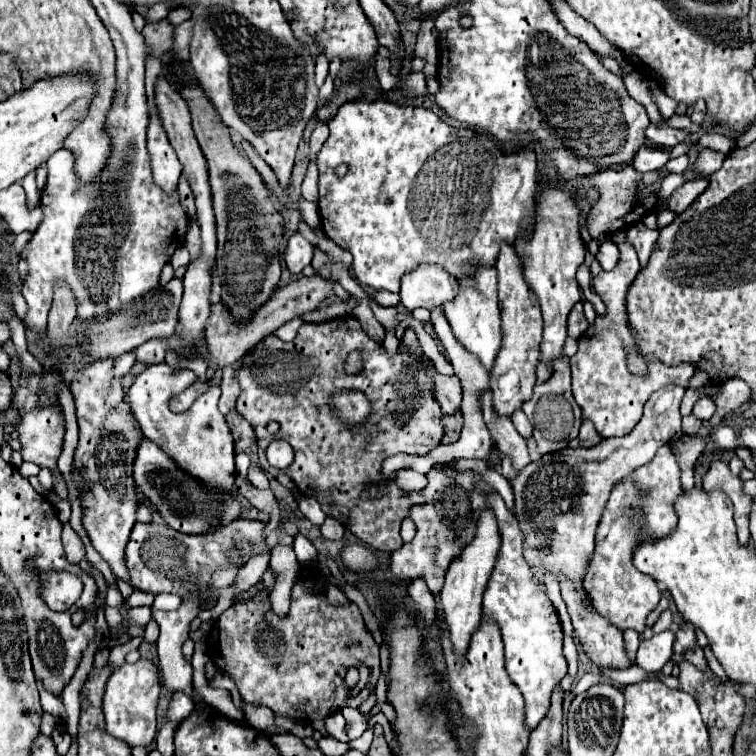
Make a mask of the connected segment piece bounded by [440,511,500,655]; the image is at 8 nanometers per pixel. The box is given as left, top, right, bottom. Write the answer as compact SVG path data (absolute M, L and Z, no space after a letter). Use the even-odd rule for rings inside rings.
M482 513L476 525L476 537L464 547L464 553L452 561L446 573L444 589L440 591L440 603L444 605L444 619L450 629L450 641L454 643L454 653L464 655L470 643L472 633L480 625L480 609L482 595L488 583L488 573L492 573L492 565L496 563L496 553L500 551L500 529L496 525L496 517L492 513Z

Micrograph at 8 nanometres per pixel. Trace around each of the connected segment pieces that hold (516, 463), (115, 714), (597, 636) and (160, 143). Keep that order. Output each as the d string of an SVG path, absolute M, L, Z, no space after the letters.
M486 391L482 395L482 407L484 407L484 421L490 429L492 439L498 443L498 451L512 459L512 467L516 471L524 469L524 465L530 465L532 459L528 455L526 439L522 435L518 435L518 431L514 429L514 425L508 417L496 415L496 411L492 409L492 393L490 391Z
M138 659L136 663L124 663L108 679L104 693L104 715L106 729L112 737L126 741L130 747L150 745L156 735L156 707L160 699L160 679L158 669L148 659Z
M560 577L560 585L562 585L562 597L568 605L568 613L570 613L570 619L572 619L572 625L574 625L574 633L578 635L586 655L598 665L598 667L612 667L612 669L624 669L624 667L630 667L630 659L626 657L626 651L624 651L624 639L622 639L622 631L612 625L606 617L598 615L596 609L590 605L590 599L584 591L580 591L568 577Z
M156 111L150 113L150 125L148 125L148 151L150 151L150 161L152 161L152 173L154 181L166 191L172 193L178 187L178 179L182 173L182 165L176 157L176 151L172 149L160 115Z

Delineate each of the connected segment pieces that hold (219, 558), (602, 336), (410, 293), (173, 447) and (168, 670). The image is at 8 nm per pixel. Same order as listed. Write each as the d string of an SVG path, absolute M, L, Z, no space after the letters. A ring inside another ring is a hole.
M236 519L228 527L222 527L214 533L206 535L184 535L174 531L168 525L146 525L136 523L128 545L126 545L126 567L130 573L130 583L136 589L158 593L176 593L182 599L186 595L196 595L198 591L218 595L224 587L230 587L234 583L234 577L240 567L228 563L228 553L238 547L242 551L244 561L250 557L262 553L266 549L266 543L262 539L266 523L262 521L248 521L248 519Z
M620 243L618 249L620 249L618 265L612 271L608 273L602 271L598 277L592 279L592 285L596 293L602 297L602 301L606 303L608 313L606 317L598 317L596 323L588 327L588 331L578 341L578 353L570 359L574 399L582 409L582 417L590 419L602 437L628 435L640 421L644 403L656 389L671 383L687 389L690 377L694 375L694 367L690 363L678 367L666 367L664 363L658 361L646 361L650 371L646 377L632 375L628 371L626 367L628 349L638 351L638 345L636 345L636 337L628 329L624 307L626 307L626 291L632 285L636 273L640 271L640 263L636 249L632 249L630 243Z
M418 265L416 269L412 269L410 273L406 273L402 277L400 301L408 311L414 311L418 307L434 309L434 307L438 307L438 305L442 305L444 301L450 301L450 299L454 299L452 277L448 273L444 273L444 269L440 269L440 265Z
M166 363L150 365L130 387L128 399L132 411L142 427L144 437L156 441L156 445L160 445L160 449L164 449L164 453L176 461L176 465L182 465L180 469L192 473L192 477L204 481L206 485L212 485L212 489L228 489L228 493L234 493L234 439L224 415L216 407L220 387L212 385L186 413L178 415L168 409L170 397L184 391L194 379L196 375L192 371L172 371Z
M200 593L200 601L182 601L182 605L176 611L158 611L152 609L152 617L160 625L160 639L158 639L158 657L160 657L160 669L164 675L164 685L168 691L184 691L192 695L192 665L182 655L182 643L188 639L190 623L198 617L200 611L212 609L216 601L208 601L204 605L204 595Z

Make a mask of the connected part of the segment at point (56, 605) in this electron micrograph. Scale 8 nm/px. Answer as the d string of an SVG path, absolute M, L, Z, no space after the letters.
M68 571L48 573L48 577L44 577L44 585L40 585L40 587L42 587L40 597L44 597L44 603L56 611L70 609L82 593L80 577L76 577Z

